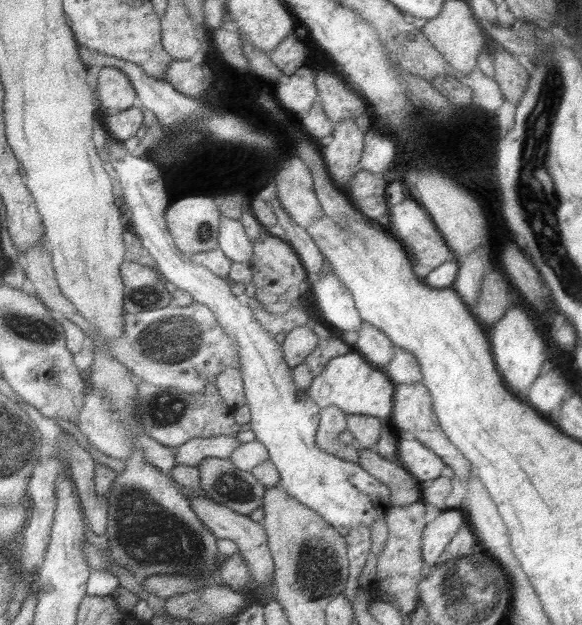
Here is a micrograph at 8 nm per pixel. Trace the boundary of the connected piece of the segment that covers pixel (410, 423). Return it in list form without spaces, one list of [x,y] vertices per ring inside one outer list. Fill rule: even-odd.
[[[416,382],[416,384],[396,384],[396,390],[394,390],[394,408],[392,408],[390,422],[394,422],[394,426],[400,428],[400,430],[410,432],[420,444],[424,444],[426,448],[430,448],[448,468],[452,468],[454,478],[468,482],[470,464],[468,464],[468,460],[464,460],[462,452],[448,440],[448,436],[440,428],[440,422],[438,422],[438,418],[432,412],[432,396],[430,396],[428,388],[422,382]]]

